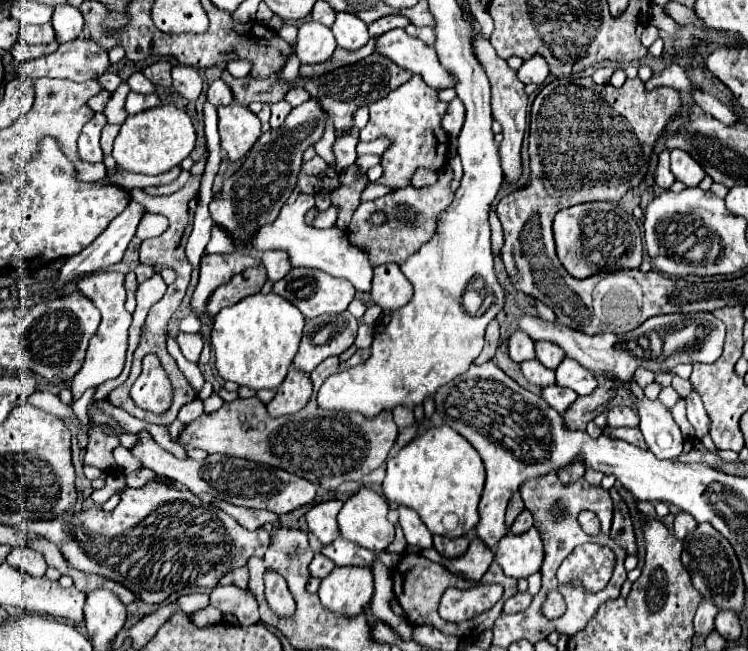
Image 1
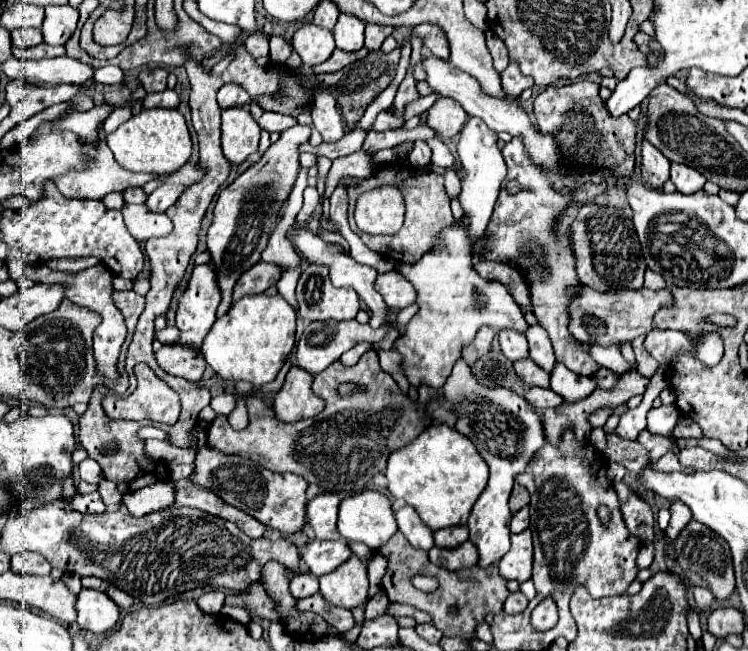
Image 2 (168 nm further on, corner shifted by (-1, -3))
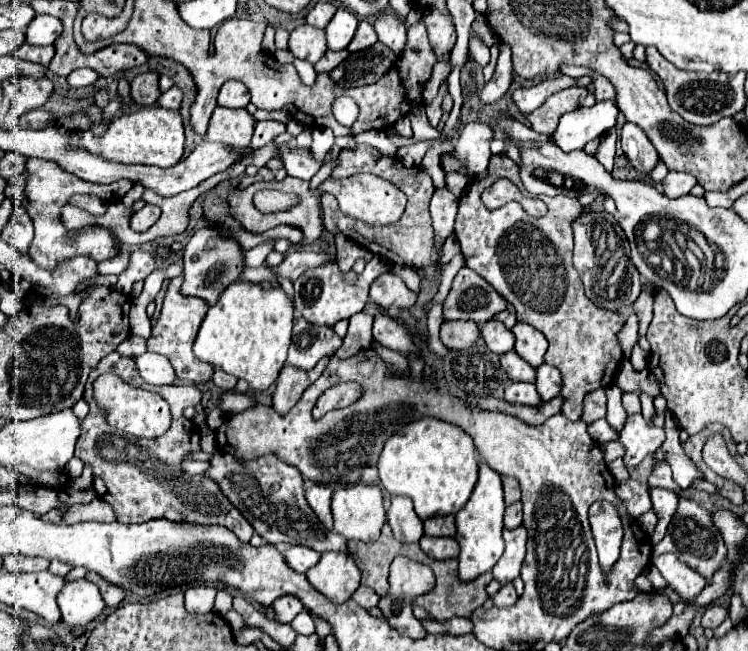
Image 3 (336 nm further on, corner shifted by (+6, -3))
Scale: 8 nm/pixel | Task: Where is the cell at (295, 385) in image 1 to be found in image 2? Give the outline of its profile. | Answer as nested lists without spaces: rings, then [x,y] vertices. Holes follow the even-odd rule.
[[[298,365],[288,371],[286,381],[274,401],[274,413],[280,421],[296,423],[300,419],[314,417],[324,409],[324,401],[310,389],[312,379],[314,377]]]

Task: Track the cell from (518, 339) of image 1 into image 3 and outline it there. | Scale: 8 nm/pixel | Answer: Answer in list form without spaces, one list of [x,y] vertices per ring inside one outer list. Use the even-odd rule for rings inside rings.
[[[497,319],[485,321],[481,325],[481,335],[485,339],[487,349],[493,351],[493,353],[497,353],[497,355],[503,355],[503,353],[511,351],[513,345],[515,345],[513,333],[505,325],[501,325],[501,321],[497,321]]]

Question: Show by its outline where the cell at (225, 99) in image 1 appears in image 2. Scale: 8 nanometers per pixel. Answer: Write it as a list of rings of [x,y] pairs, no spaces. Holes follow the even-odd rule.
[[[228,83],[228,85],[222,85],[218,89],[218,105],[220,105],[220,109],[244,105],[244,103],[250,103],[250,101],[252,101],[252,97],[240,85]]]

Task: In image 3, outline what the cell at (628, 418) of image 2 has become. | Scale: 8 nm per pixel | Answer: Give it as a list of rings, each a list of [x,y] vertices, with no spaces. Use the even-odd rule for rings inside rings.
[[[641,413],[629,415],[627,423],[619,435],[619,441],[625,445],[627,453],[623,457],[623,463],[627,467],[639,465],[647,455],[653,455],[661,443],[665,441],[665,433],[661,427],[649,425]]]

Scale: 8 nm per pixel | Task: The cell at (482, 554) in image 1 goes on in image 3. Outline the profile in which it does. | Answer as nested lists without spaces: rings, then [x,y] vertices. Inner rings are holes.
[[[423,535],[419,545],[433,559],[451,559],[451,557],[459,555],[459,543],[453,537],[427,537],[427,535]]]

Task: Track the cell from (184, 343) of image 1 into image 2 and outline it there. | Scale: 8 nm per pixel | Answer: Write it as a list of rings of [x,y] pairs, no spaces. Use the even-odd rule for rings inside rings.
[[[162,345],[162,349],[156,353],[156,359],[164,371],[188,381],[200,381],[206,369],[200,349],[188,349],[188,345]]]

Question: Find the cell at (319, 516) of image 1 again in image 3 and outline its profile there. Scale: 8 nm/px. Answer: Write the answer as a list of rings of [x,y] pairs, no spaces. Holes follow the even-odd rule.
[[[313,485],[311,489],[307,489],[305,497],[311,505],[311,509],[317,513],[319,521],[331,529],[333,527],[333,517],[331,517],[331,495],[333,489],[329,485]]]

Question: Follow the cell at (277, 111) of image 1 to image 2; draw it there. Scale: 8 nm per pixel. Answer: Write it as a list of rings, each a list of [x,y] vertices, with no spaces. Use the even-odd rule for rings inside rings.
[[[264,111],[264,115],[258,119],[258,125],[262,129],[266,129],[268,133],[274,133],[274,131],[284,131],[292,125],[296,125],[296,119],[292,115],[284,115],[284,113],[272,113],[272,111]]]

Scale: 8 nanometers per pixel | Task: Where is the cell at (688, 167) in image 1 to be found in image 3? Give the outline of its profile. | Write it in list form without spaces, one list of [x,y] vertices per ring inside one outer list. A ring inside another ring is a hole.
[[[669,171],[669,175],[663,179],[663,193],[669,199],[677,199],[687,195],[693,187],[697,185],[695,177],[689,173],[679,173],[679,171]]]

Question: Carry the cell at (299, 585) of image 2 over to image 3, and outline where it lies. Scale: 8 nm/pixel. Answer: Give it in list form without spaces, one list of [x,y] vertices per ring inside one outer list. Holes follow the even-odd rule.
[[[283,595],[283,597],[279,597],[273,603],[273,609],[275,609],[275,621],[277,623],[291,623],[293,617],[297,617],[303,607],[301,607],[301,601],[299,599]]]

